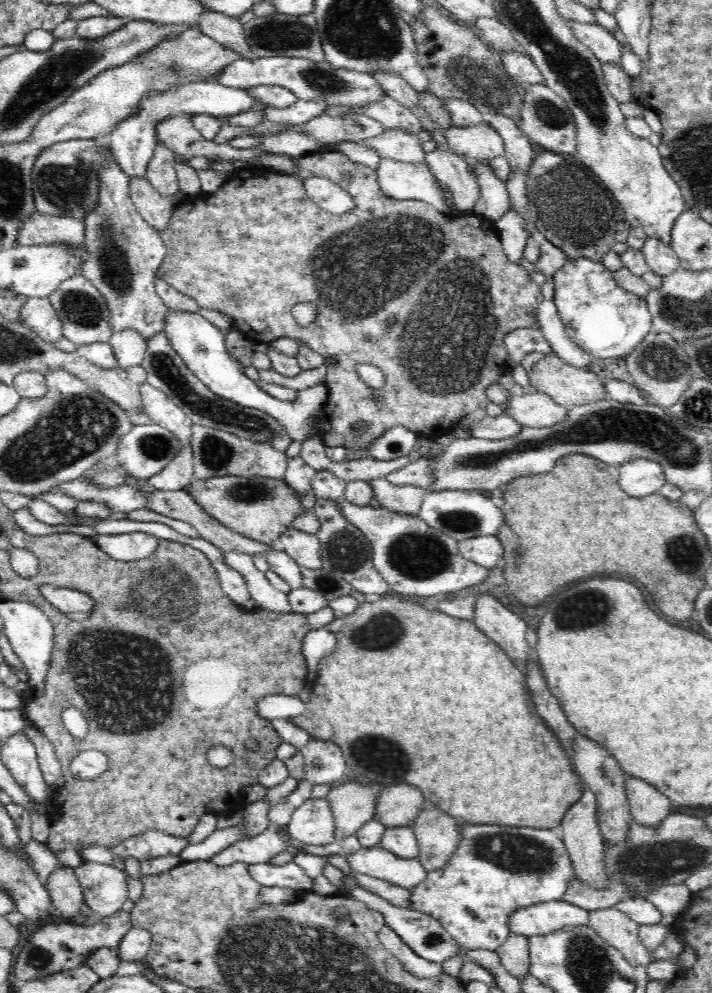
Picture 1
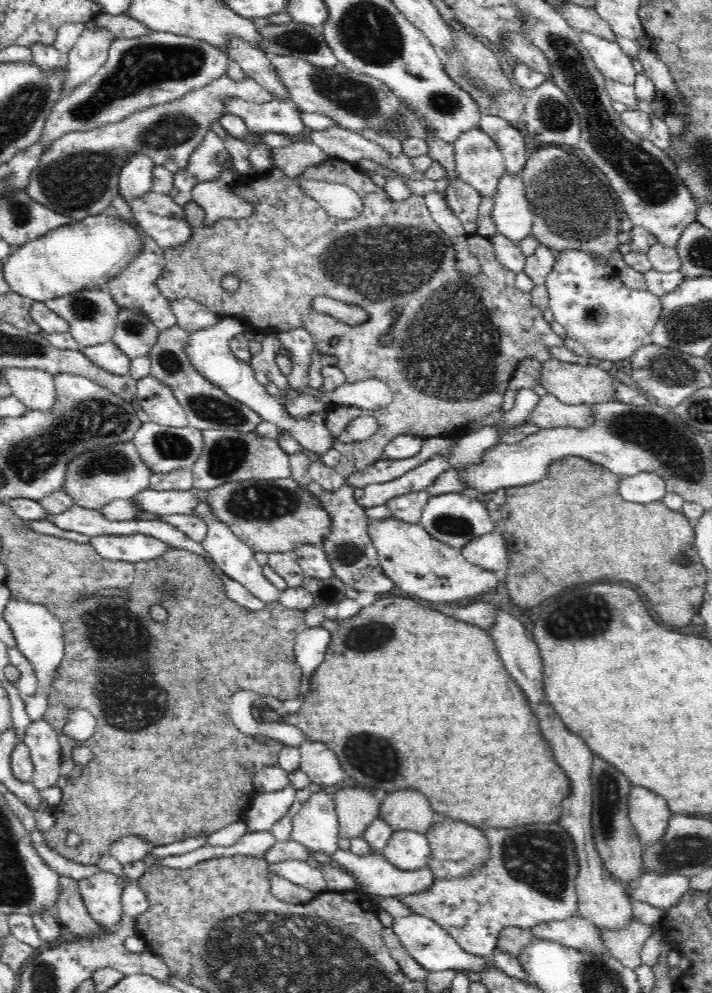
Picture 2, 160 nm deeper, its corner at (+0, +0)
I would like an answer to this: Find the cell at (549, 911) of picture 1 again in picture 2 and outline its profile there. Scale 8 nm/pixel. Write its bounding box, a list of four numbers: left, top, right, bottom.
[530,914,608,954]

